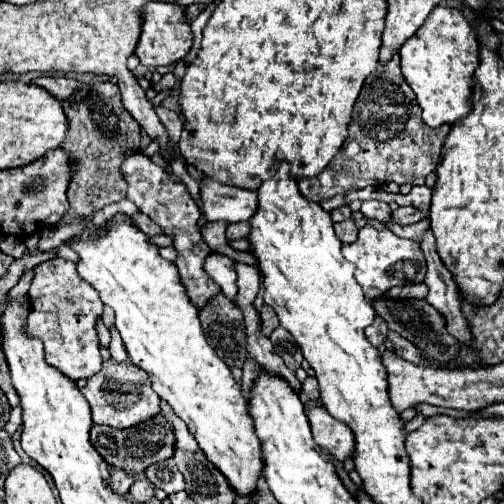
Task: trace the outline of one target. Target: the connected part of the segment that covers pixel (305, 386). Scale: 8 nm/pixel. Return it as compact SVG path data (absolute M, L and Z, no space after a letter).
M306 377L306 381L302 383L302 393L312 403L318 401L318 381L316 381L316 377Z

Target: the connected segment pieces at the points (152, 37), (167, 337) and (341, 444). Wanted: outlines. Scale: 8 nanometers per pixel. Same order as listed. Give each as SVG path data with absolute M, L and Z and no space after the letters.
M148 3L146 5L146 13L142 21L142 35L136 49L136 55L142 65L160 67L160 65L178 63L182 57L188 55L192 41L194 41L194 35L190 29L190 21L186 19L184 7L176 3Z
M118 213L110 223L112 225L108 233L92 237L86 229L78 237L78 241L70 245L80 255L78 275L100 293L104 305L110 305L116 311L116 329L122 335L130 361L148 373L148 377L152 379L152 389L186 423L186 427L198 441L198 447L204 451L208 461L212 461L212 465L216 465L216 469L228 479L232 491L236 491L236 495L240 497L252 499L258 491L256 483L262 477L264 457L260 439L254 431L254 421L248 413L248 399L242 395L242 389L232 377L228 365L206 343L198 321L198 309L186 297L176 265L162 259L158 255L158 247L148 243L148 235L136 229L126 215Z
M312 407L308 411L308 421L310 421L310 427L312 427L314 441L326 453L330 453L338 461L344 461L346 457L352 455L354 435L348 429L348 425L344 425L342 421L328 415L324 407Z

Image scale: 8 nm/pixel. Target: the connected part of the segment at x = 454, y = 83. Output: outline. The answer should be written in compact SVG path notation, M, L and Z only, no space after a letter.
M452 7L432 9L428 21L424 21L424 25L402 45L400 59L404 79L416 93L418 105L422 107L422 119L428 127L440 127L444 123L452 125L470 113L480 45L462 11Z

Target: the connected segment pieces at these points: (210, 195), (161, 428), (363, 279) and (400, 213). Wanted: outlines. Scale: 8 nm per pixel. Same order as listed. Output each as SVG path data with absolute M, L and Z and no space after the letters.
M204 177L200 183L200 197L204 201L204 215L208 221L226 219L230 223L248 221L258 209L258 193L220 185Z
M158 413L156 417L152 417L148 421L142 421L140 425L128 427L128 429L112 429L112 427L106 427L106 425L94 425L90 429L90 441L92 441L94 449L104 457L104 461L110 467L122 469L130 475L144 473L144 469L148 465L170 459L174 455L174 445L176 445L174 429L162 413Z
M366 225L358 231L358 239L350 245L342 247L344 257L354 263L356 267L356 281L364 289L366 299L374 299L378 295L384 295L396 285L408 285L408 283L422 283L426 275L426 261L422 255L422 249L418 241L414 239L400 239L390 229L376 229L372 225Z
M398 207L392 213L392 223L398 223L398 225L412 225L422 219L428 219L428 211L418 211L414 207Z

